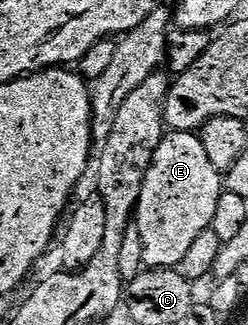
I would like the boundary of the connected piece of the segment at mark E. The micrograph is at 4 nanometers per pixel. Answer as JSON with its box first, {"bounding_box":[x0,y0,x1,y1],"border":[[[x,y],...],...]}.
{"bounding_box":[135,132,223,268],"border":[[[166,132],[145,176],[141,197],[137,200],[135,210],[135,228],[141,236],[140,256],[148,268],[180,266],[182,259],[190,251],[191,245],[210,228],[209,224],[213,225],[216,222],[216,211],[223,198],[221,177],[223,177],[222,170],[217,169],[215,163],[211,163],[196,132]]]}

